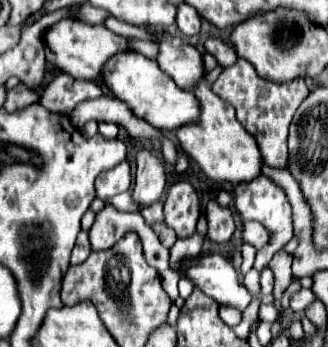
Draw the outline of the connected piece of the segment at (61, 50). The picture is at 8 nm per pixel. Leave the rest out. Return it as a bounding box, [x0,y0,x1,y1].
[44,19,126,79]

